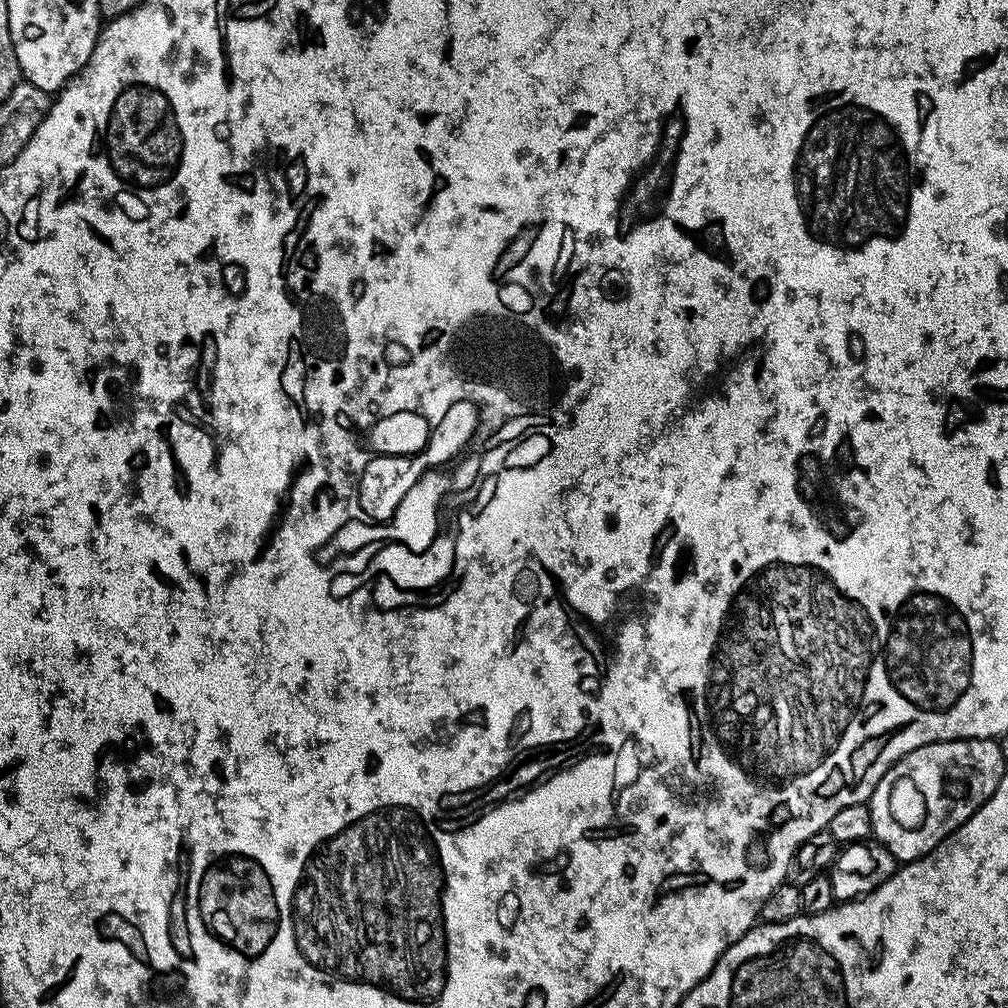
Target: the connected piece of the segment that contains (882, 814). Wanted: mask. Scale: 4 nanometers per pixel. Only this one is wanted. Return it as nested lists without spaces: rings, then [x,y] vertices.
[[[995,739],[991,740],[940,740],[936,744],[927,744],[918,750],[914,750],[910,754],[906,754],[899,762],[897,762],[892,771],[886,773],[878,782],[878,786],[872,792],[871,800],[867,801],[870,810],[870,818],[872,819],[872,836],[879,843],[886,846],[886,850],[890,850],[890,854],[898,862],[907,862],[922,858],[930,850],[934,850],[934,846],[938,846],[949,836],[958,826],[962,826],[974,813],[981,808],[994,794],[994,790],[998,786],[998,782],[1002,782],[1002,778],[1006,775],[1006,757],[1002,754],[999,743]]]

